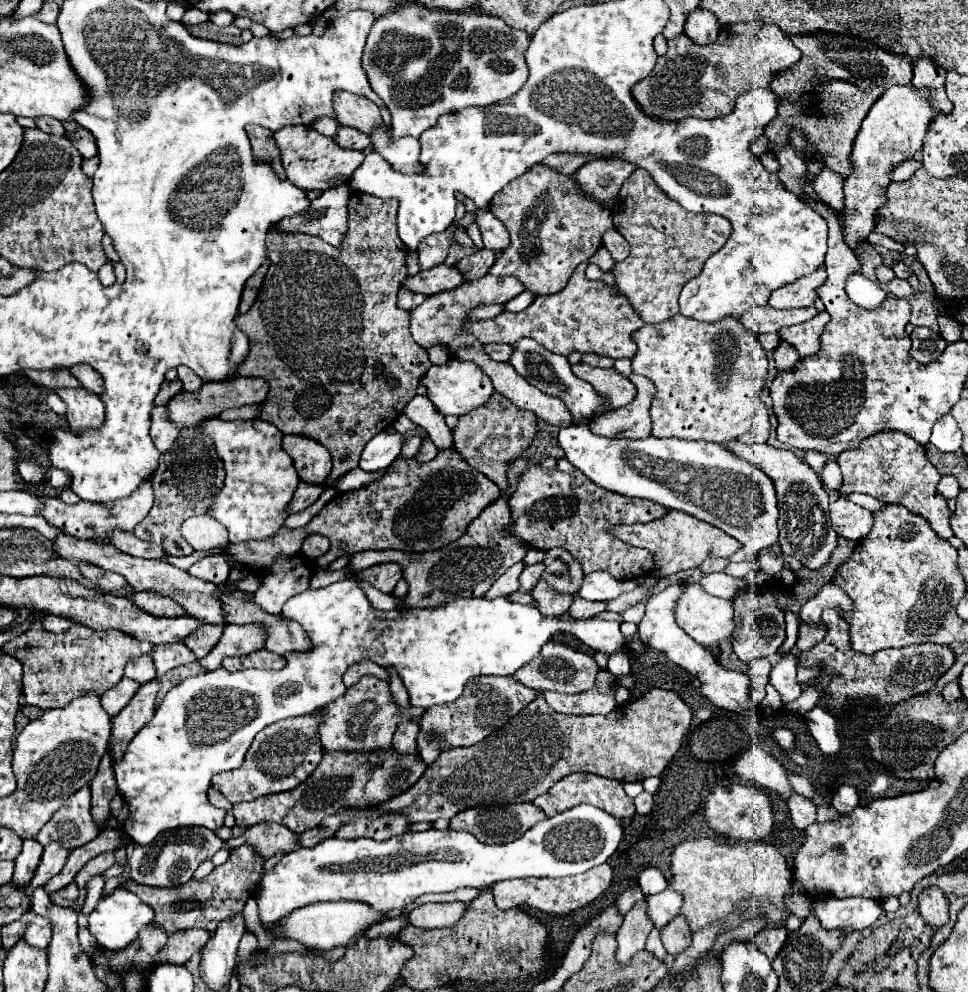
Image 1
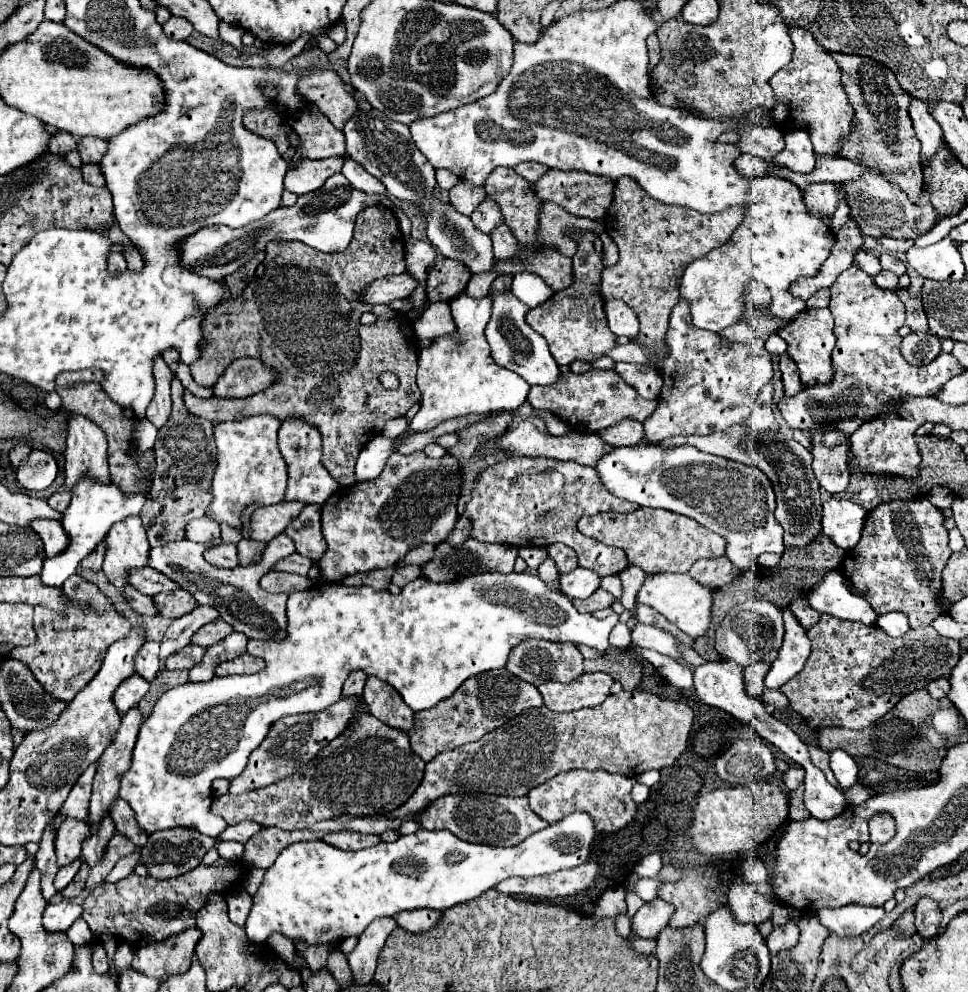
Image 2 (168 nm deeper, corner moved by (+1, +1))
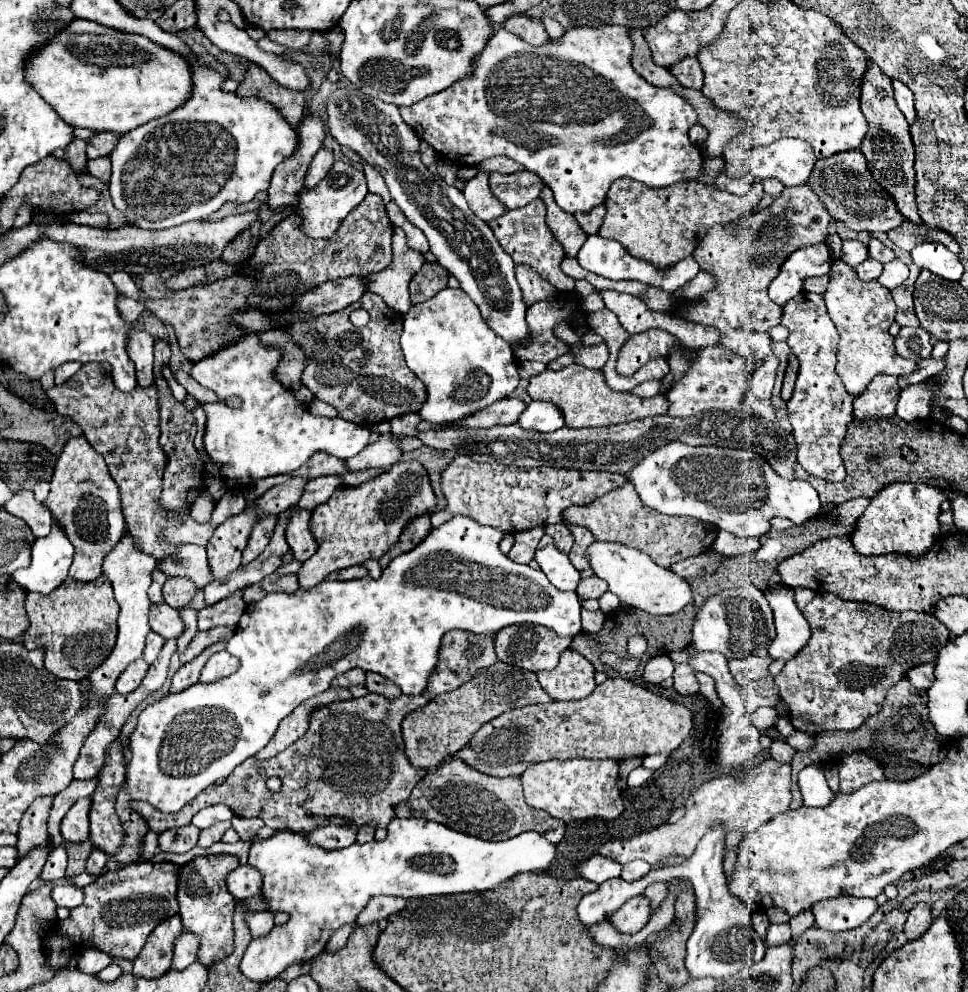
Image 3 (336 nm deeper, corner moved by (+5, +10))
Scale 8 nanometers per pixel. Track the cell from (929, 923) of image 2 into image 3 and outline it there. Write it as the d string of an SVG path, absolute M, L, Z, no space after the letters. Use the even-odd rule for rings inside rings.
M917 904L911 912L909 912L909 918L907 918L907 924L905 924L905 934L909 940L915 940L919 938L919 934L923 934L933 922L933 916L931 916L931 906L929 904Z

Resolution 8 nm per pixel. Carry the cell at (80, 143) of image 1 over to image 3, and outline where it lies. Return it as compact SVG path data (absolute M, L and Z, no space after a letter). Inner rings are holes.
M95 132L87 140L87 156L89 158L99 158L99 156L109 156L111 148L117 144L117 136L111 132Z

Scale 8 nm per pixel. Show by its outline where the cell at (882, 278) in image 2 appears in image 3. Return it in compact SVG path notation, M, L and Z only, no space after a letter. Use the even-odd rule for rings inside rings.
M867 258L863 264L859 264L857 268L857 276L863 280L863 282L871 282L871 280L877 280L883 272L883 264L873 260L873 258Z

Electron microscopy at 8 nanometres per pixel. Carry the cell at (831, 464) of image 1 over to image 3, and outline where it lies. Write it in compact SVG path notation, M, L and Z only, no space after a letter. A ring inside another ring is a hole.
M801 292L783 306L781 324L789 330L787 344L799 360L799 376L791 400L787 402L793 436L797 440L797 462L817 478L841 482L845 478L843 458L839 454L847 426L853 420L853 396L845 392L835 372L835 354L839 334L829 318L821 294Z

